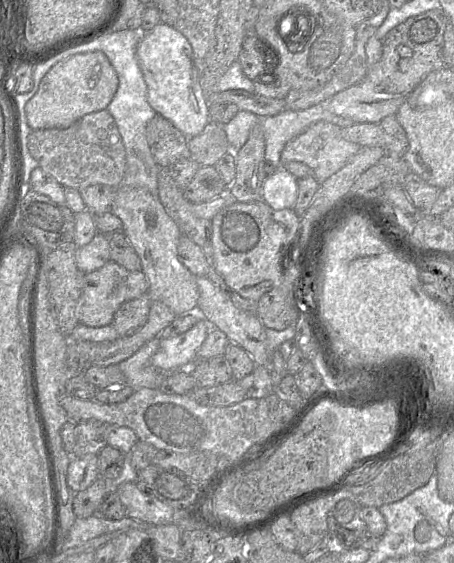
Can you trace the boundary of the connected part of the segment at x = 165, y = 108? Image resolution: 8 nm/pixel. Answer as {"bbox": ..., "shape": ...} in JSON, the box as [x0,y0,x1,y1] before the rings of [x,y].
{"bbox":[137,22,210,138],"shape":[[[160,22],[143,34],[137,60],[147,85],[150,106],[187,138],[199,135],[210,122],[206,92],[200,82],[198,62],[189,41],[175,28]]]}

